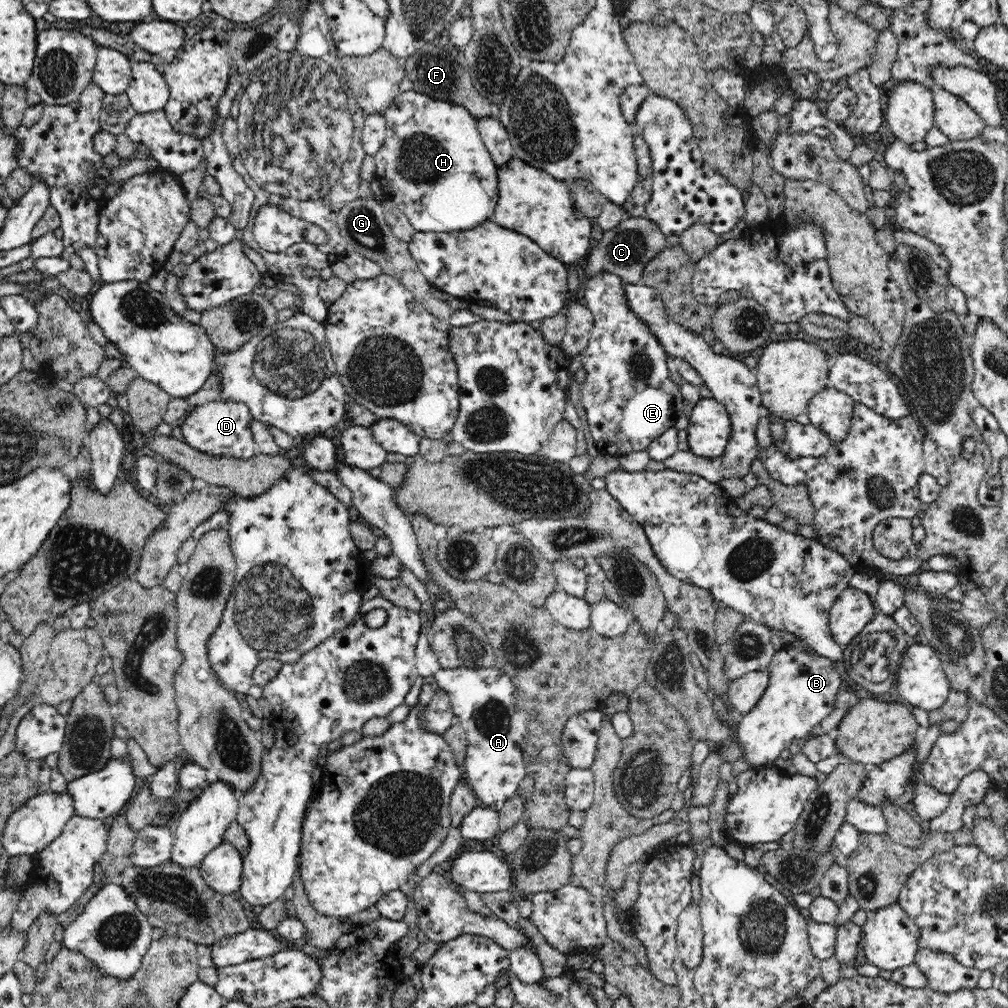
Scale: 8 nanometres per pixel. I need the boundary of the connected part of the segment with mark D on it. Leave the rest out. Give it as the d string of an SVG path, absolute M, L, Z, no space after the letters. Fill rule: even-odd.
M220 398L211 401L209 404L194 406L188 412L180 427L184 443L188 444L193 450L217 458L250 460L259 453L251 431L253 419L246 404L232 399Z

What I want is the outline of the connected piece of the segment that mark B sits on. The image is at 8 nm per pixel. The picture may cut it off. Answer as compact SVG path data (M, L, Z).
M793 647L775 651L770 661L769 685L754 708L741 716L733 727L733 737L744 749L743 758L752 768L773 764L784 748L809 736L812 729L834 710L836 696L842 686L835 662Z

